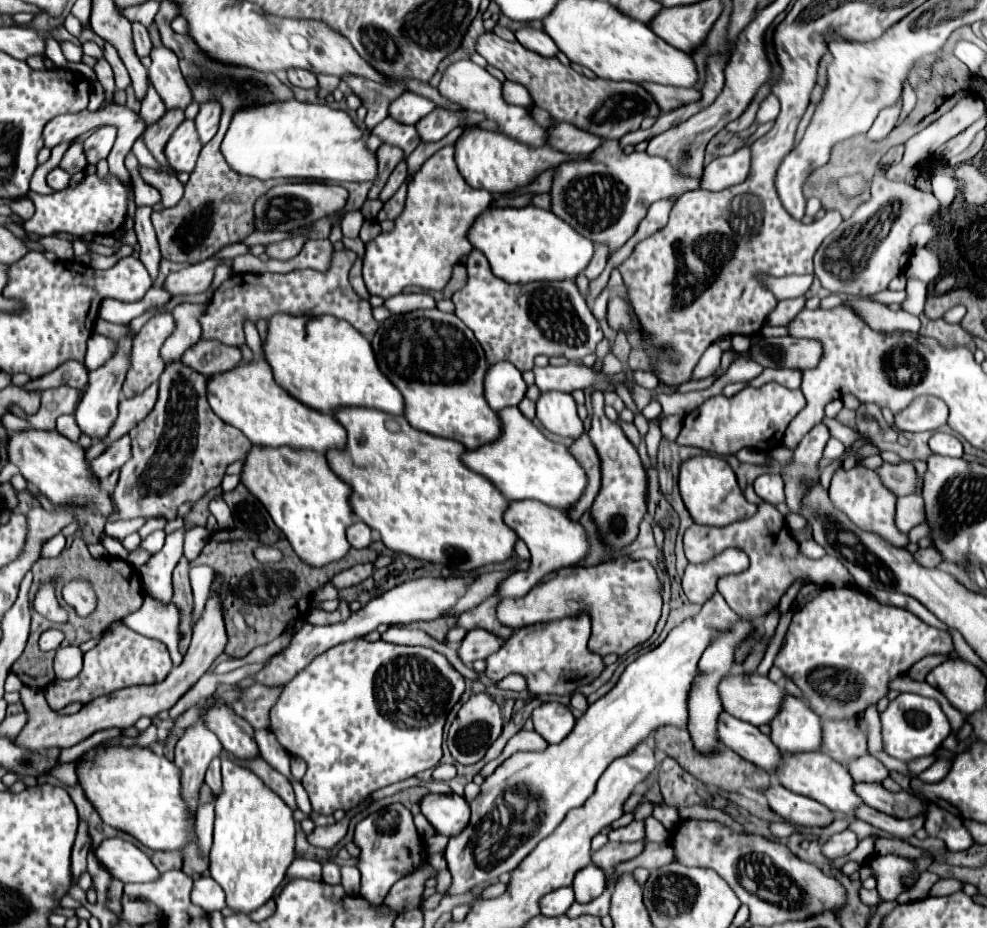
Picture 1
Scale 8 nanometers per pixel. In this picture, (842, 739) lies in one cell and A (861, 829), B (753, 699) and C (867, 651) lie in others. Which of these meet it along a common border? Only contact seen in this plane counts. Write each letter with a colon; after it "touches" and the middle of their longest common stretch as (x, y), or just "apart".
A: apart
B: apart
C: touches (838, 719)

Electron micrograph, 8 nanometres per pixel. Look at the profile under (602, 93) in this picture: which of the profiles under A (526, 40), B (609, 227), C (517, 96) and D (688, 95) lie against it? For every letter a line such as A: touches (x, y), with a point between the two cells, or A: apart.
A: touches (534, 51)
B: touches (610, 138)
C: touches (524, 86)
D: touches (650, 95)

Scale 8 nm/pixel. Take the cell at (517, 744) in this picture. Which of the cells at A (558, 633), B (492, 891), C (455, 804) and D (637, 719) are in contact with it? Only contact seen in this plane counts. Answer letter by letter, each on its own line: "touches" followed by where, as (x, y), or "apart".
A: apart
B: apart
C: apart
D: touches (512, 755)

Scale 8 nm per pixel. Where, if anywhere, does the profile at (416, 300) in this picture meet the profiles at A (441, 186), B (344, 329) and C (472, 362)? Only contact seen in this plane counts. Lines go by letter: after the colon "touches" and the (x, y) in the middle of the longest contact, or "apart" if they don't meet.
A: touches (395, 294)
B: apart
C: touches (413, 310)

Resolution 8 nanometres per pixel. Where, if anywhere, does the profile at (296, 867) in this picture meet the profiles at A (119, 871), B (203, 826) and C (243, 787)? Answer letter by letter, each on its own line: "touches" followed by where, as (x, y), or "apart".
A: apart
B: apart
C: touches (288, 868)

